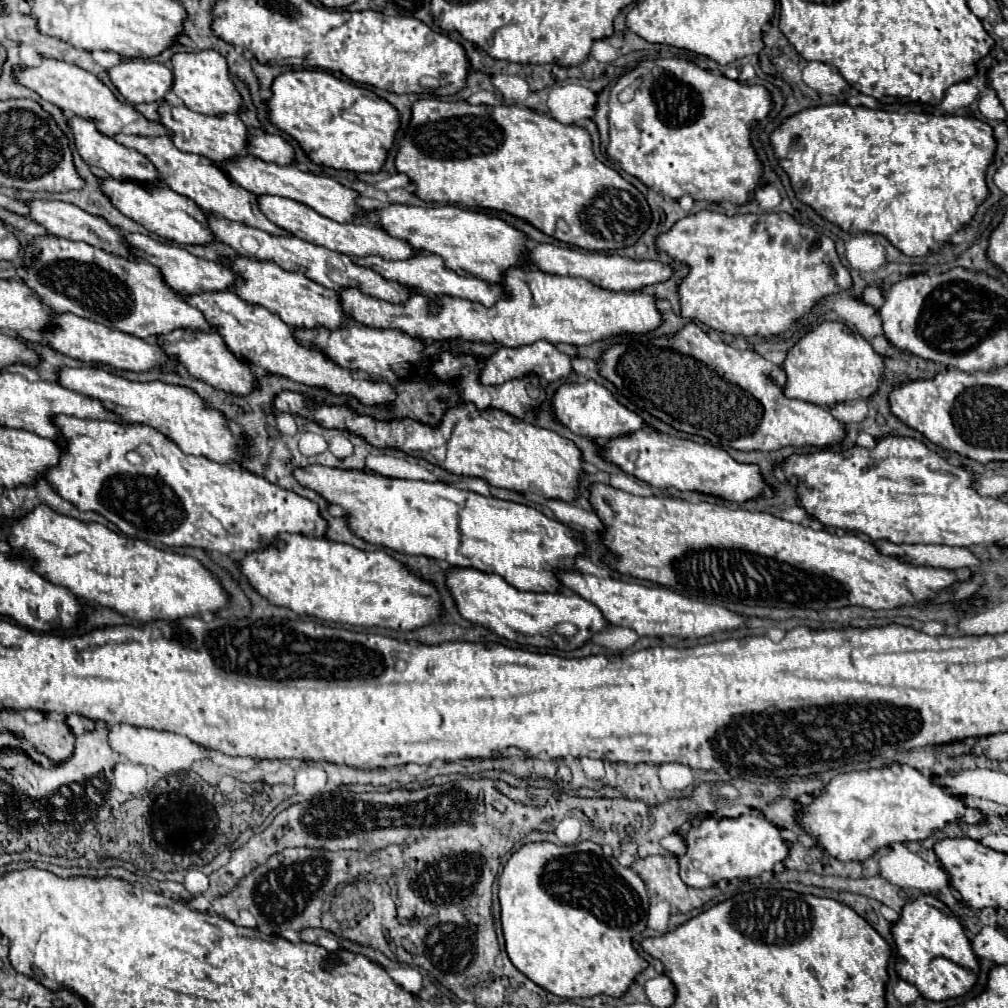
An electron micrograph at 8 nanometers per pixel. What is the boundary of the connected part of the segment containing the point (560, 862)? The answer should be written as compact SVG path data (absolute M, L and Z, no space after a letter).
M590 840L572 844L572 846L556 846L556 844L550 844L550 842L538 842L538 844L522 846L516 854L512 854L512 858L506 862L506 866L500 874L500 894L498 896L500 896L500 906L502 906L502 930L504 930L504 938L506 938L508 958L532 982L536 982L538 986L546 988L548 992L552 992L556 996L574 1000L574 998L590 998L590 996L606 994L606 996L612 996L612 998L620 998L620 996L626 994L632 980L648 966L648 962L632 946L632 938L646 930L646 920L648 920L648 892L646 892L646 886L644 886L642 878L632 868L618 864L618 860L614 856L604 854L602 848L594 842L590 842Z

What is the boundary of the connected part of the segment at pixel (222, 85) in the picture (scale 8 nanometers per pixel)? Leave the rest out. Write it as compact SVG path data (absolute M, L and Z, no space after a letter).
M202 50L194 54L174 54L172 58L172 72L174 72L174 86L172 92L184 100L184 104L200 114L206 116L224 116L224 114L240 114L242 98L230 80L226 58L214 50Z

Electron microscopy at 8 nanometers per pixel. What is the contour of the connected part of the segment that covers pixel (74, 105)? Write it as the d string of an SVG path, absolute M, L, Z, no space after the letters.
M46 58L42 62L42 66L38 66L38 68L26 68L22 72L14 72L14 76L18 78L20 84L24 84L30 90L38 92L44 100L56 104L64 112L72 112L72 114L76 114L80 118L92 120L96 124L98 132L102 132L102 134L106 134L110 138L114 138L116 134L172 136L172 132L162 122L150 122L150 120L146 120L132 104L120 102L114 96L114 92L104 82L100 82L94 74L90 74L90 72L78 68L78 66Z

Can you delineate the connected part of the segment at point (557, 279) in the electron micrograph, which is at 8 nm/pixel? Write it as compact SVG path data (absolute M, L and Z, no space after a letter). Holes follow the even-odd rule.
M512 268L506 272L506 280L502 284L506 292L510 292L510 298L496 302L492 308L484 308L482 304L460 300L460 298L450 298L450 296L436 296L428 298L424 294L414 294L408 302L404 304L390 304L384 300L370 298L356 288L346 288L340 292L342 306L346 314L364 326L370 328L398 328L408 332L414 338L422 340L474 340L474 342L500 342L502 346L518 346L518 344L532 344L536 340L550 340L552 344L564 342L564 344L574 344L574 346L586 346L604 338L612 336L622 336L622 334L648 334L656 330L662 324L662 314L656 306L656 296L646 294L646 292L614 292L600 288L592 284L590 280L584 278L564 278L564 276L552 276L540 270L534 272L522 272L522 268ZM438 302L440 304L440 314L432 316L428 312L430 304Z

